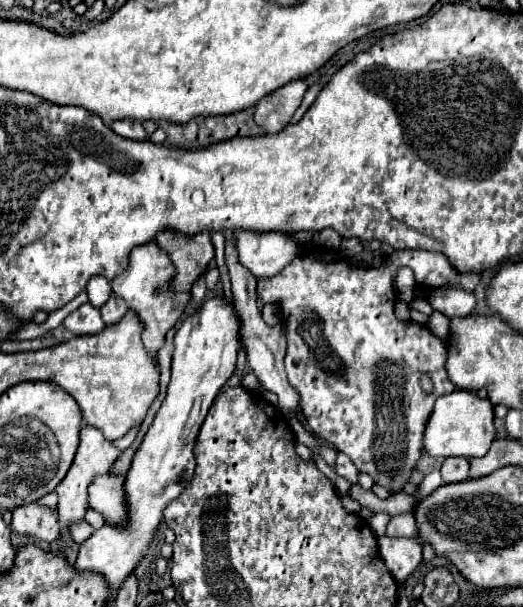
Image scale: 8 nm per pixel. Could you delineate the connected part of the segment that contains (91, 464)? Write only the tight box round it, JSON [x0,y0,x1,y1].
[55,427,119,551]

